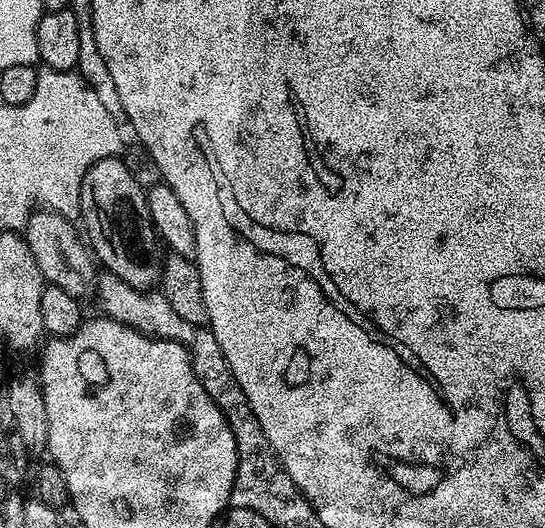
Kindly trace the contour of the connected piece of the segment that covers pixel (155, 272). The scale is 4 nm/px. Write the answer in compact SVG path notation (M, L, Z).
M121 156L105 157L88 167L82 180L80 221L97 264L124 283L150 291L159 284L162 274L163 258L158 257L160 238L148 215L146 189L122 160Z

